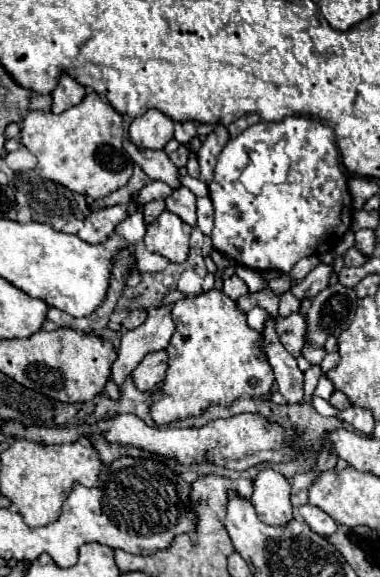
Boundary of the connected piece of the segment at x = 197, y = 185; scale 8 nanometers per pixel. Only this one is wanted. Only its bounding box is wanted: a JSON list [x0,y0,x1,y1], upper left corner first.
[183,175,209,197]

